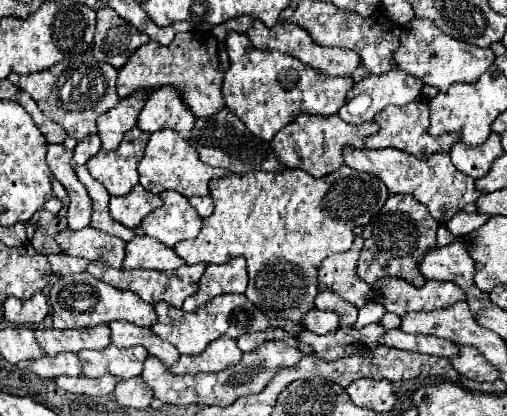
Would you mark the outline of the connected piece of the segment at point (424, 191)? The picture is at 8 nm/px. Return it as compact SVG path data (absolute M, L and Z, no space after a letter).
M345 149L345 165L349 165L355 171L365 171L375 177L379 177L391 193L403 193L413 195L419 203L423 203L433 219L439 223L447 223L455 213L459 213L467 203L477 201L483 191L477 191L473 185L473 179L467 175L461 175L451 159L449 153L435 153L429 159L417 159L405 151L399 149Z

